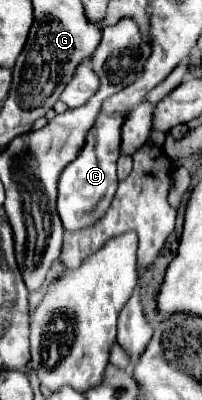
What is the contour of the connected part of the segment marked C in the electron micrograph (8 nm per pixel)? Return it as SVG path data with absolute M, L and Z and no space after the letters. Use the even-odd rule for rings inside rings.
M99 114L97 122L91 126L85 144L79 152L79 156L63 170L59 178L59 200L57 210L63 222L63 228L69 232L81 230L85 226L91 226L105 214L105 208L99 208L99 202L111 202L115 190L117 190L117 158L119 158L119 146L121 146L121 122L125 120L125 114L113 114L105 116Z

